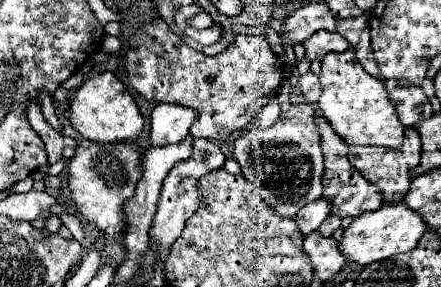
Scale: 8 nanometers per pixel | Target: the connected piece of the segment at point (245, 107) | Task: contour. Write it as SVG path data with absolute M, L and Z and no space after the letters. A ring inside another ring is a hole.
M162 19L138 31L128 51L128 77L132 87L150 101L180 103L198 111L190 133L210 141L226 141L234 131L246 127L276 97L282 73L284 69L266 37L238 35L224 53L210 57L184 45Z

